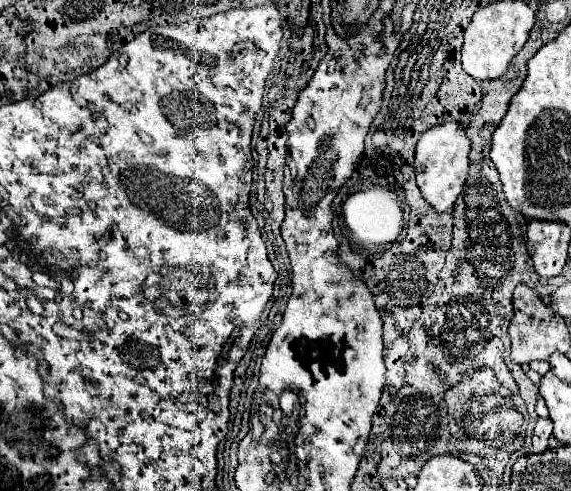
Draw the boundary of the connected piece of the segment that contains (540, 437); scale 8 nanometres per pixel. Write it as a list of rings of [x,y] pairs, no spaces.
[[[539,418],[533,430],[533,446],[531,452],[545,452],[549,448],[549,436],[553,432],[553,420],[551,418]]]

